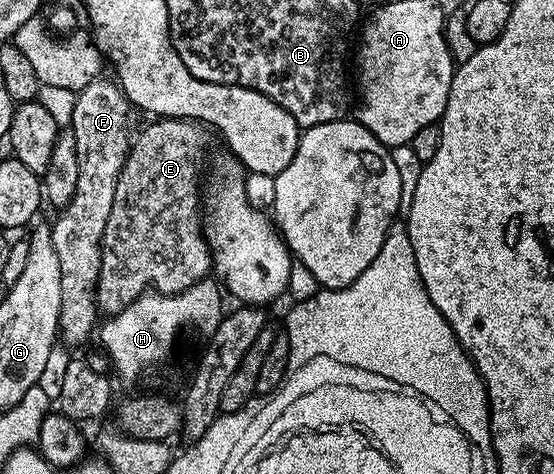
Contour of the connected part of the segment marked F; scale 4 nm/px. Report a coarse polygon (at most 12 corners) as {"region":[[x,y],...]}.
{"region":[[115,79],[76,93],[74,198],[51,221],[59,335],[98,328],[100,243],[134,109]]}

